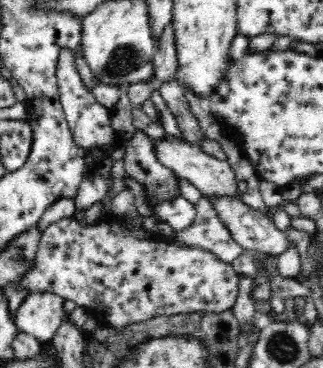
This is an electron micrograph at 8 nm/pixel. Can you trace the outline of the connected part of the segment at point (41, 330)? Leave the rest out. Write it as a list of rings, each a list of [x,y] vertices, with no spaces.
[[[31,292],[23,299],[16,313],[18,330],[37,341],[52,340],[65,319],[65,299],[50,292]]]

